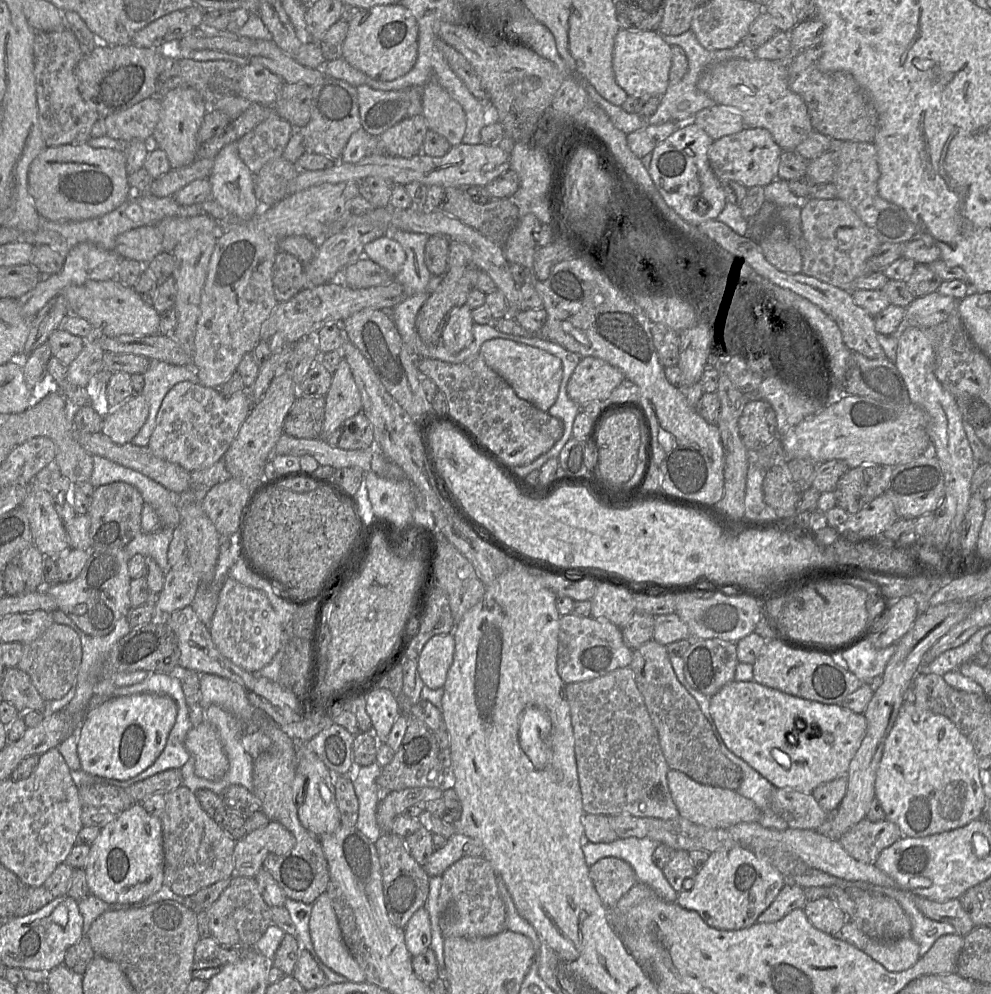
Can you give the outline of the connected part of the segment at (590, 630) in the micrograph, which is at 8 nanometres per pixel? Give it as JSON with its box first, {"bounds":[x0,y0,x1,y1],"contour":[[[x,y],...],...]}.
{"bounds":[557,613,633,684],"contour":[[[573,613],[560,616],[557,670],[566,684],[590,681],[628,667],[633,652],[624,641],[622,629],[607,620],[579,617]]]}

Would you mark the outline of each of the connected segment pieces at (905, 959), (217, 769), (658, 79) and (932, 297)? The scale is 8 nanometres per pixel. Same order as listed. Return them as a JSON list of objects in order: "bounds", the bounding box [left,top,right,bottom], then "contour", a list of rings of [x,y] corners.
[{"bounds":[864,936,920,972],"contour":[[[911,936],[894,941],[870,939],[864,951],[891,972],[907,970],[920,958],[919,945]]]},{"bounds":[185,721,230,781],"contour":[[[208,721],[189,730],[185,746],[194,759],[194,771],[198,777],[218,781],[229,770],[230,763],[222,742],[216,729]]]},{"bounds":[613,28,672,97],"contour":[[[621,28],[615,36],[613,70],[616,82],[633,97],[644,95],[662,96],[669,85],[669,71],[672,62],[671,46],[658,31],[633,31]]]},{"bounds":[892,291,958,335],"contour":[[[937,291],[915,298],[905,309],[905,315],[892,335],[900,334],[908,327],[927,329],[945,321],[957,309],[958,301]]]}]

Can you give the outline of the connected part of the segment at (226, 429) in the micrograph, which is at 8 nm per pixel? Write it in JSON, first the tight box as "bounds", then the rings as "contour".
{"bounds":[147,381,252,472],"contour":[[[190,381],[179,382],[162,401],[147,447],[158,458],[189,472],[208,468],[223,459],[250,414],[251,406],[252,401],[246,391],[224,397],[219,389]]]}

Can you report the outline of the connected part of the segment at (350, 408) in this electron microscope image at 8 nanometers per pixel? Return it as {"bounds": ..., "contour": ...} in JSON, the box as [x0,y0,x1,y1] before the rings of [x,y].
{"bounds":[322,357,362,439],"contour":[[[344,357],[332,374],[331,386],[325,399],[322,438],[327,439],[346,420],[362,412],[361,394]]]}

